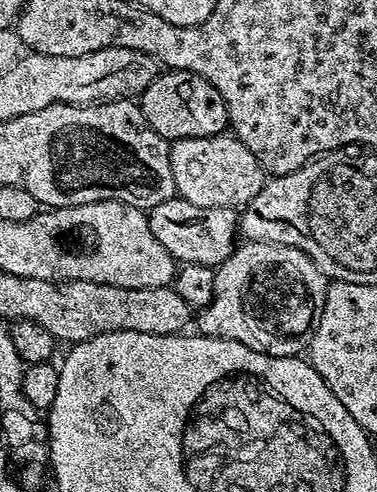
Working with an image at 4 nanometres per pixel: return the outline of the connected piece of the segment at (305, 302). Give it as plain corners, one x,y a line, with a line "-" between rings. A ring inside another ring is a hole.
247,240
244,245
244,248
243,245
236,247
235,251
229,254
229,258
225,258
222,264
215,268
215,293
209,306
198,313
198,331
204,336
220,336
226,340
236,340
266,356
299,356
302,348
304,351
310,345
311,335
315,333
315,327
321,318
321,310
325,306
325,294
329,283
327,276
304,252
296,248
290,248
284,244
274,244
268,240

